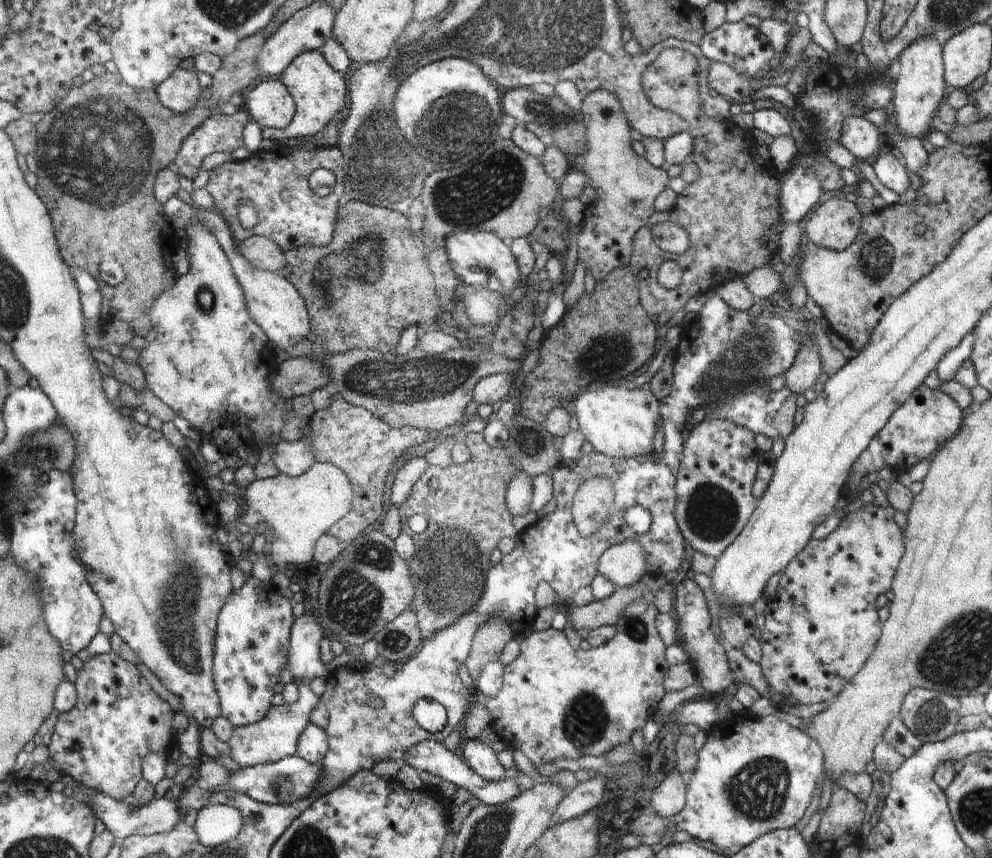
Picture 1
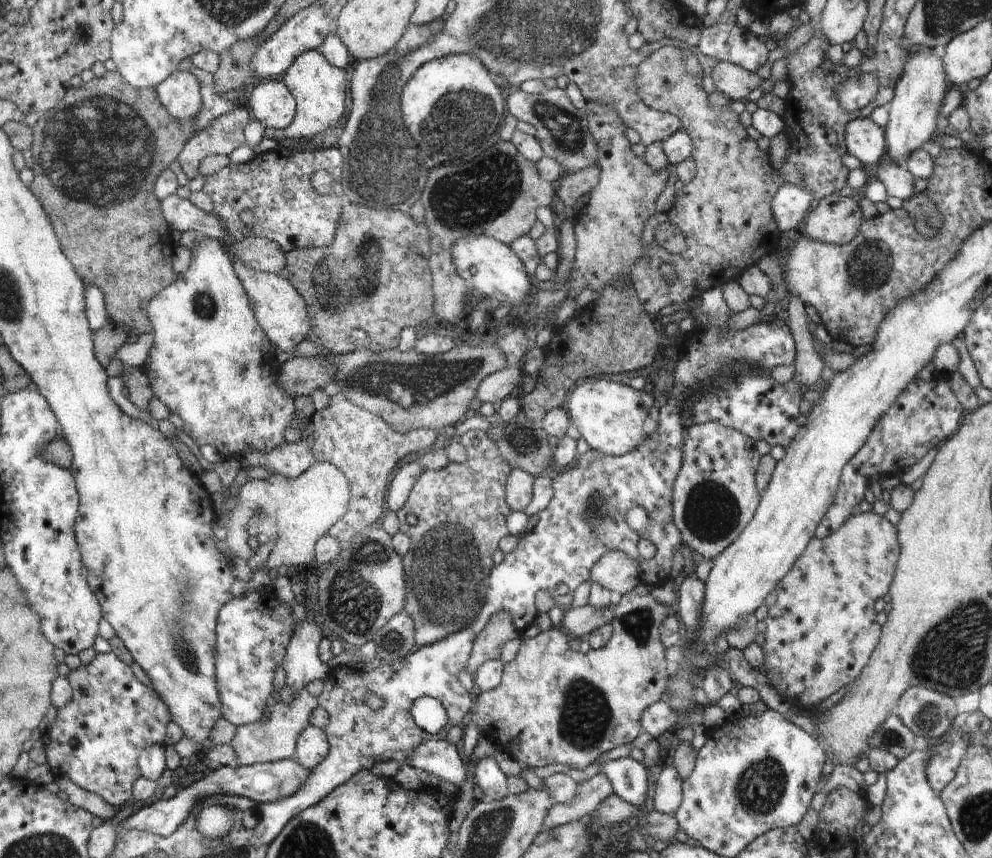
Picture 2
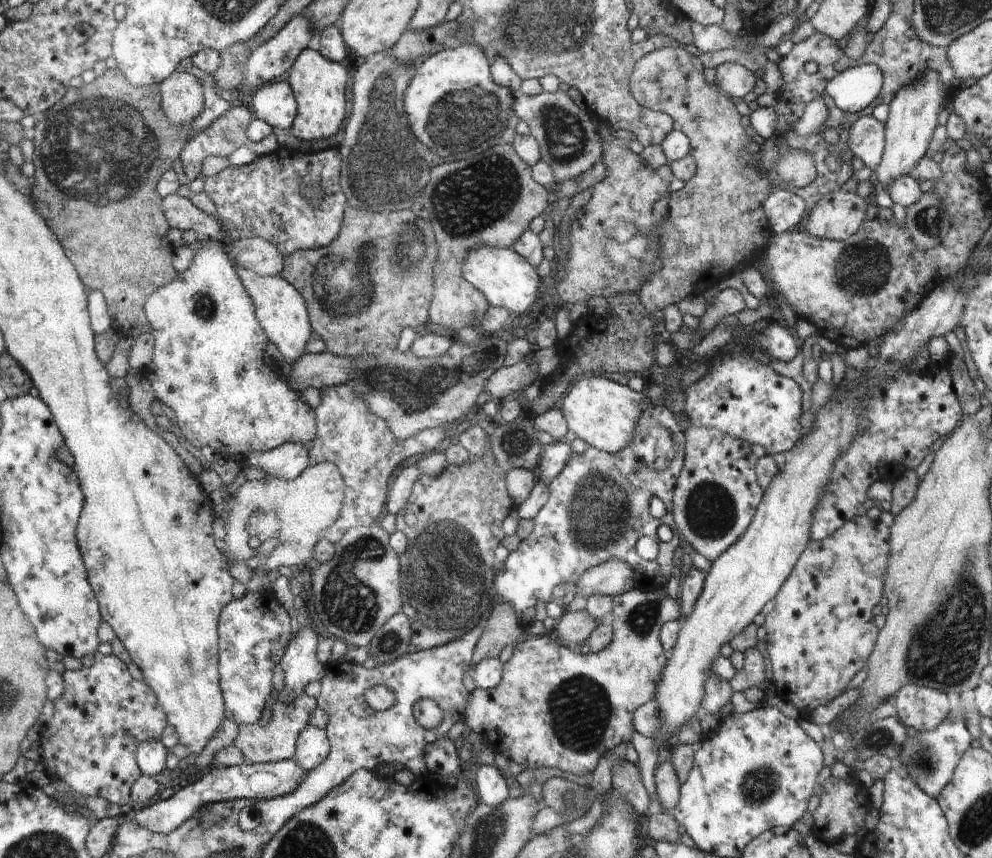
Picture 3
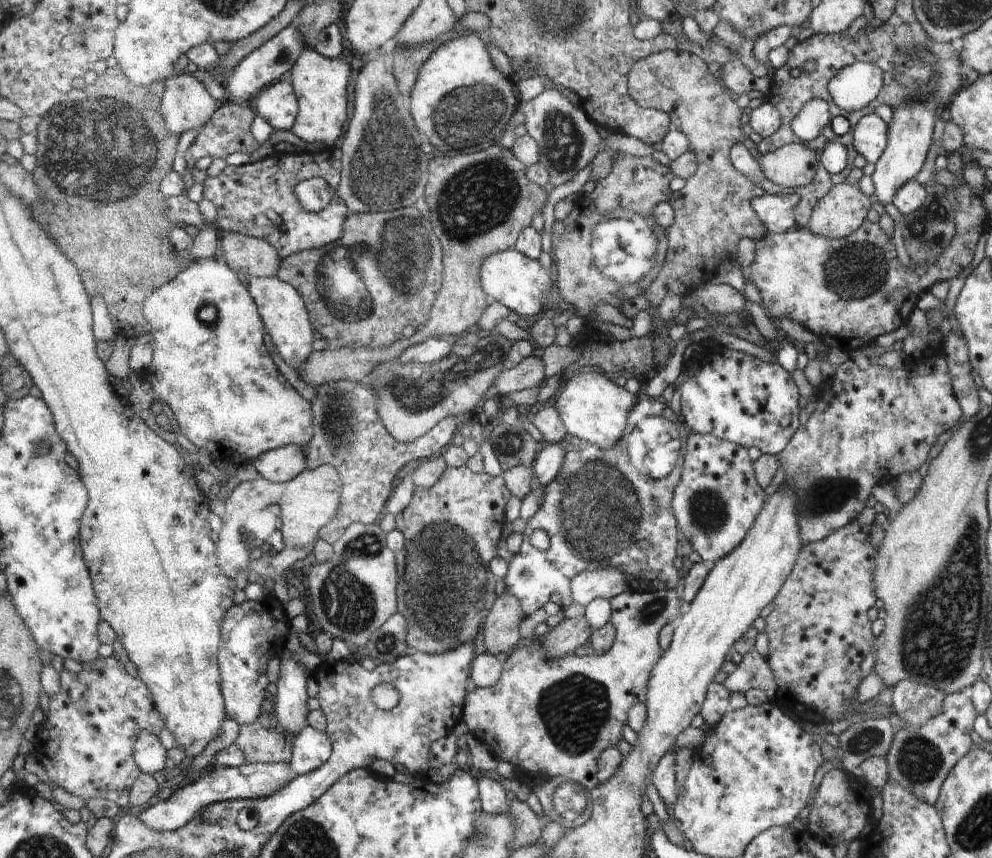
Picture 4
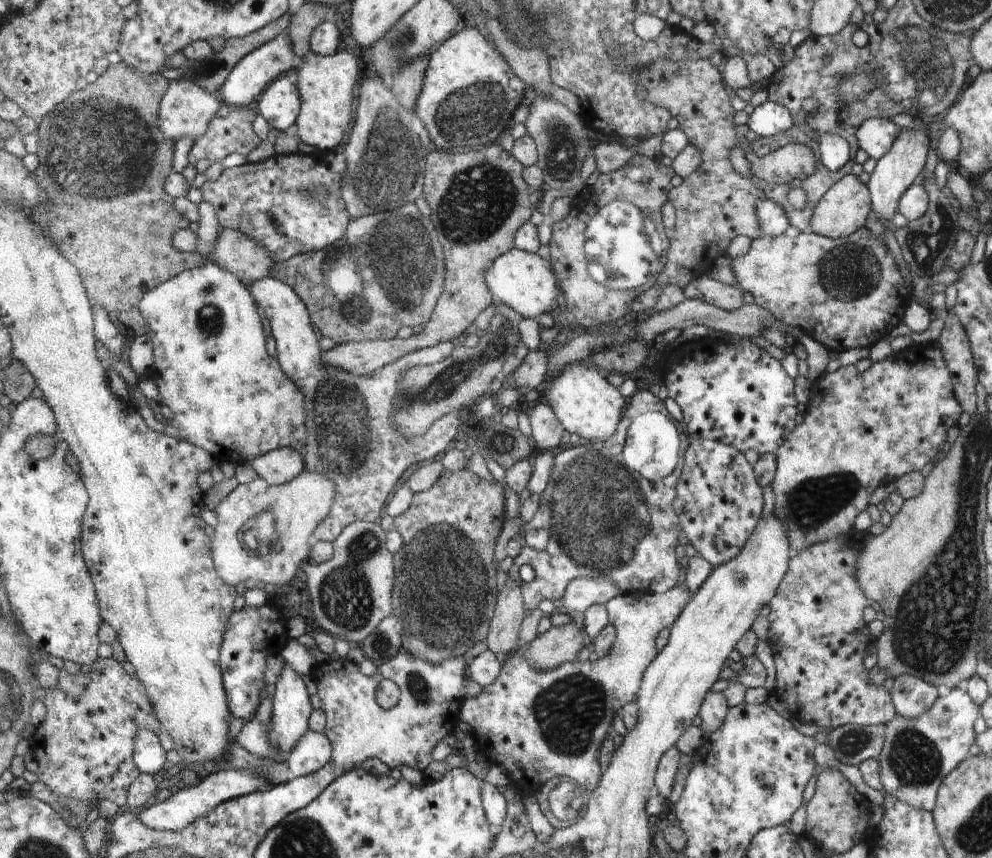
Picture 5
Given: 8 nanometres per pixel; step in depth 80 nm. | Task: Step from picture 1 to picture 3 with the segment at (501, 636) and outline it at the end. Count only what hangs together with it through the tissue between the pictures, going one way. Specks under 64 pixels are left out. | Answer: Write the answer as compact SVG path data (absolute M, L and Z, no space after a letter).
M508 603L496 604L484 623L473 652L472 666L481 660L498 657L505 646L520 641L524 632L512 605Z

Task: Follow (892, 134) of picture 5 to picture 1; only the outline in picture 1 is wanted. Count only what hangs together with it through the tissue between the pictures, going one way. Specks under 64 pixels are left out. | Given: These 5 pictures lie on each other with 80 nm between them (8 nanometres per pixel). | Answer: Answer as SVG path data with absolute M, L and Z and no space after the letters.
M860 116L844 119L839 142L856 158L866 161L878 152L880 134L873 123Z

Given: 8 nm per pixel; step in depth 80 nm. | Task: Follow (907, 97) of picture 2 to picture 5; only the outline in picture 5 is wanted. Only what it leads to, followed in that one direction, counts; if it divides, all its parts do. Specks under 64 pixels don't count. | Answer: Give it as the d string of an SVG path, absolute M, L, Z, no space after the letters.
M914 117L914 119L918 125L914 129L904 128L899 132L890 150L877 160L867 185L872 198L872 211L885 225L889 225L891 218L897 214L901 196L914 184L914 180L920 177L920 172L924 170L926 164L928 144L930 144L926 132L926 120L922 120L922 117Z

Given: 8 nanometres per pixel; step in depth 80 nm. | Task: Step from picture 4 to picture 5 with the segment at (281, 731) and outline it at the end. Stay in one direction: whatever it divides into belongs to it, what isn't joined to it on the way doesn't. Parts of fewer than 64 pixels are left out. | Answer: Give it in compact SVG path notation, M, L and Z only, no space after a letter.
M270 698L262 700L261 708L252 720L244 723L240 733L234 739L237 743L260 759L272 759L284 763L285 758L277 755L275 748L270 744L269 731L273 702Z

